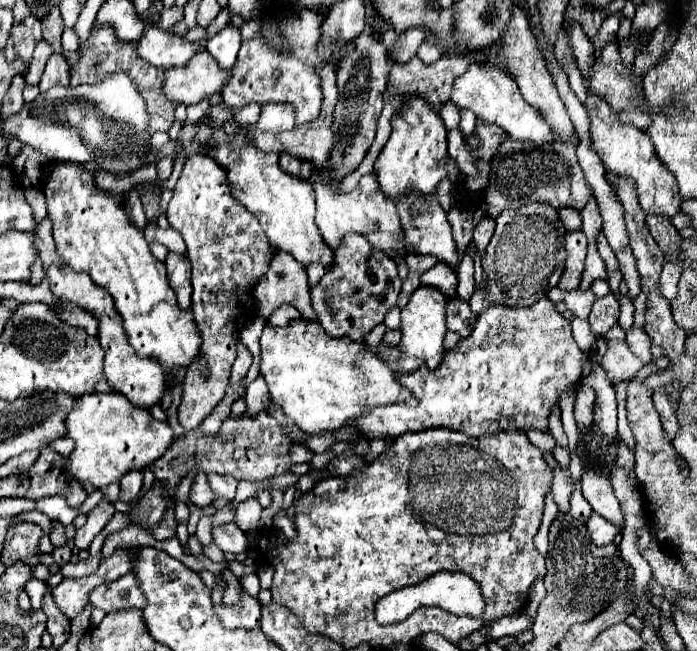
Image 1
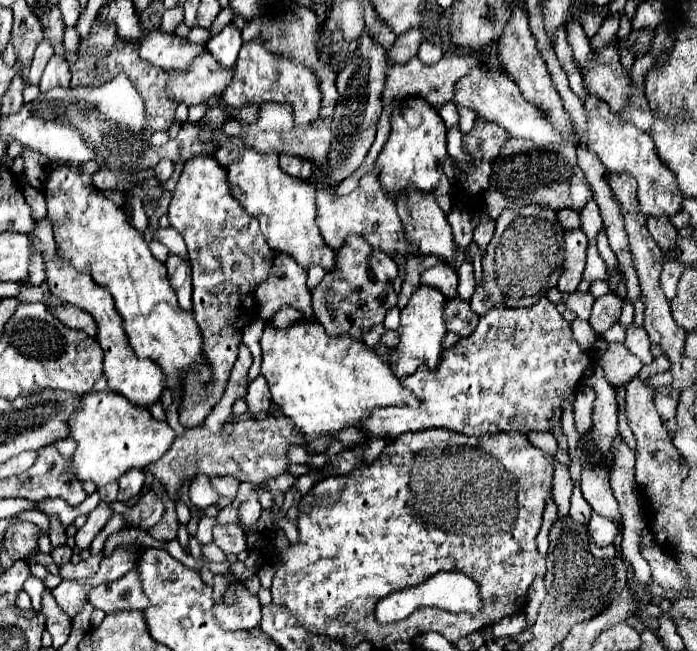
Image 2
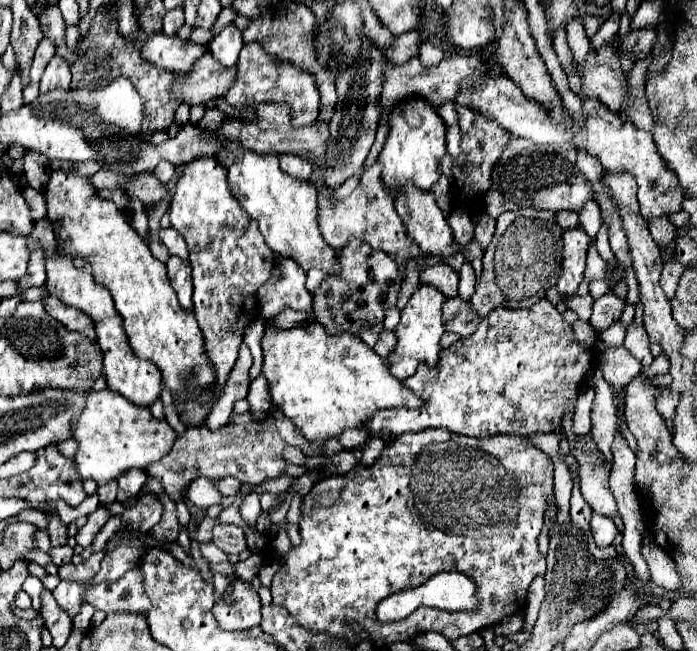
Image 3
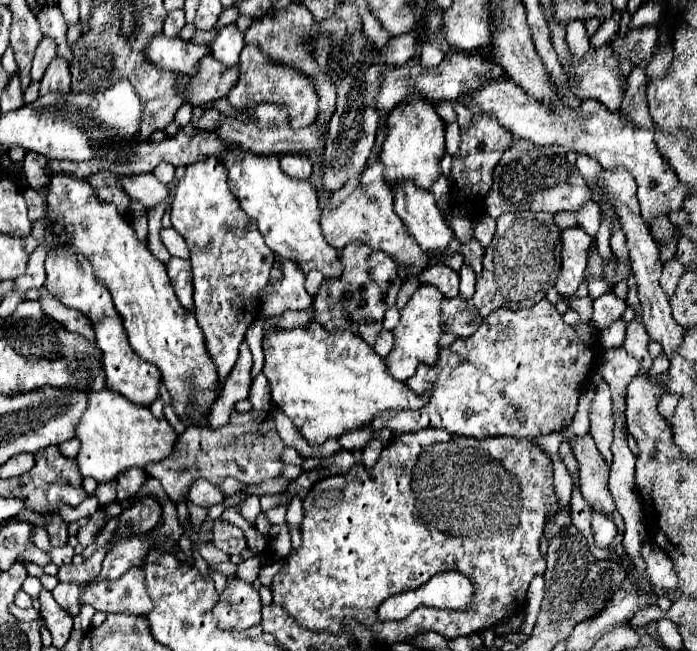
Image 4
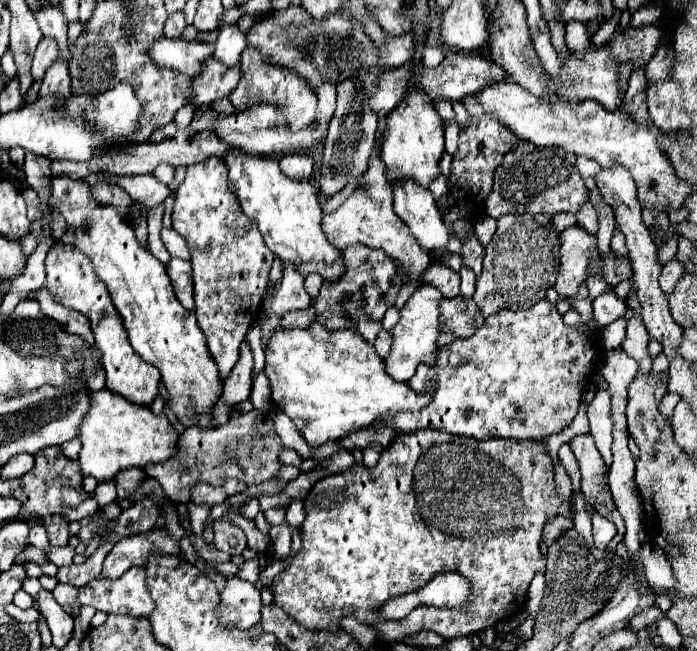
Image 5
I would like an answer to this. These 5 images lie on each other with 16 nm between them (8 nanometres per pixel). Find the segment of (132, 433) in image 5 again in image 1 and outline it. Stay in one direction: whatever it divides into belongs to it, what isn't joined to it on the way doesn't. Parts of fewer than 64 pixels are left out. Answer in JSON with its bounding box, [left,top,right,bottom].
[68,392,174,488]

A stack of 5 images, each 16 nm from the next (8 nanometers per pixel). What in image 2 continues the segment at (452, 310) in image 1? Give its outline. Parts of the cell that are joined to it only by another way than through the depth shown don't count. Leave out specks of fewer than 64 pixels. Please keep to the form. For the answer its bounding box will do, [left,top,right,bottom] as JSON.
[444,298,480,338]

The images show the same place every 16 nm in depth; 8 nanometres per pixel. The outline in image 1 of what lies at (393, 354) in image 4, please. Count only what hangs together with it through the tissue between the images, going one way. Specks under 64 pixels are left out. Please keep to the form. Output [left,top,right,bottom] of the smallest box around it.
[398,286,448,374]

